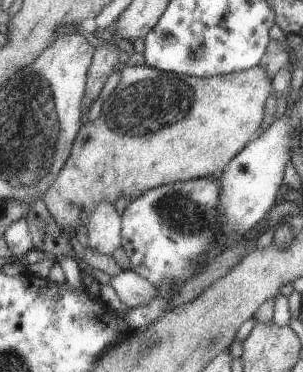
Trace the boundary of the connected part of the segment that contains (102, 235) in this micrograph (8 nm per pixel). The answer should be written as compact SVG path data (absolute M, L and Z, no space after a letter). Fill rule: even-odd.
M112 203L98 205L85 225L89 246L100 253L112 255L121 244L121 221L122 218Z

